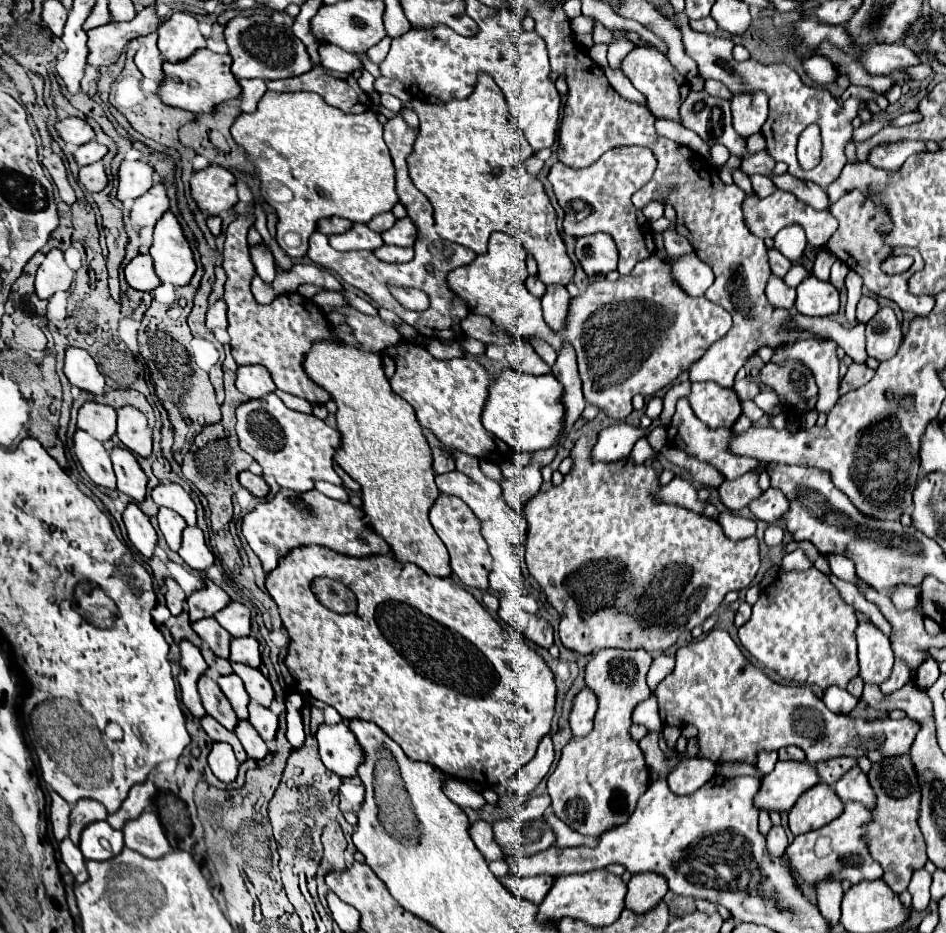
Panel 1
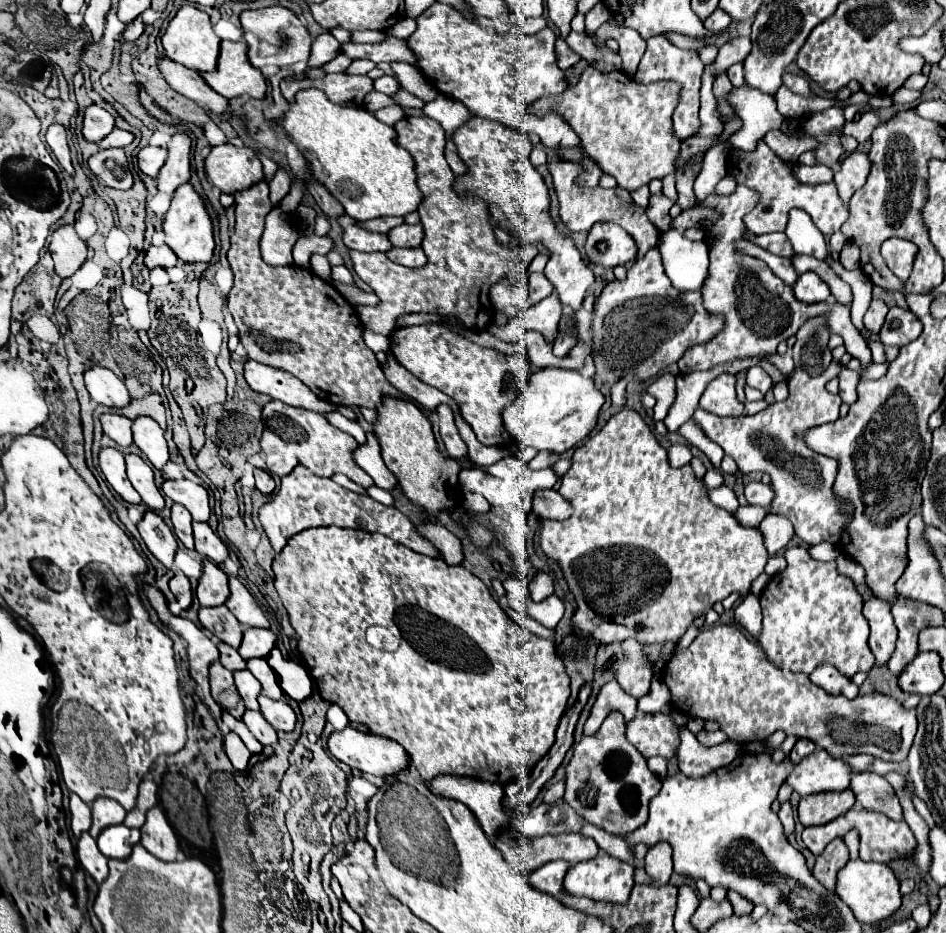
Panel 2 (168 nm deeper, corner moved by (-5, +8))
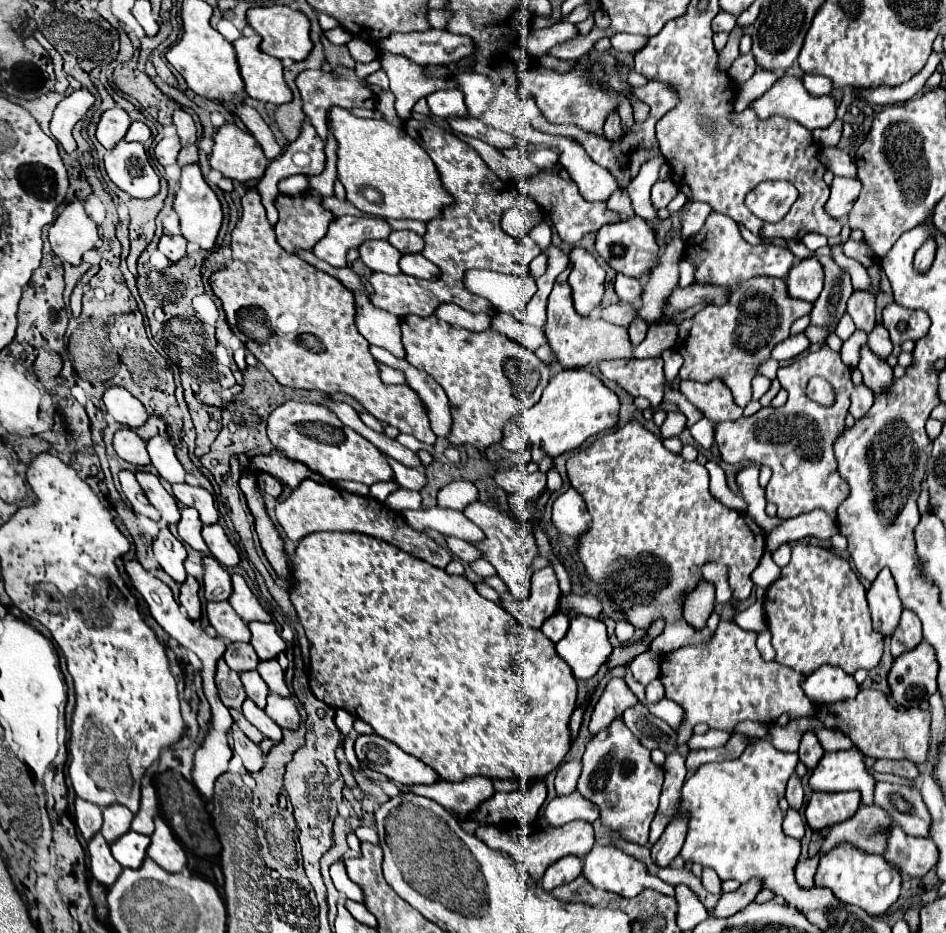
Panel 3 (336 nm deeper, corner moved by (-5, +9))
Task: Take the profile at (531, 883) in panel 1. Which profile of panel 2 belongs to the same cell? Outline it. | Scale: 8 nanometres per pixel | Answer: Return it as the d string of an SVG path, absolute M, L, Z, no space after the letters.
M551 861L551 865L543 865L535 873L531 873L531 885L559 899L563 891L563 877L567 875L569 867L571 865L567 865L567 861Z

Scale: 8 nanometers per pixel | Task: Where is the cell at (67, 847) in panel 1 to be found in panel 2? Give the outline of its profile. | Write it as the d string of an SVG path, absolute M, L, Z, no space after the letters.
M83 833L81 839L77 841L77 857L79 863L87 869L87 873L97 881L103 883L107 879L107 857L103 857L103 853L99 853L97 841L89 837L89 833Z

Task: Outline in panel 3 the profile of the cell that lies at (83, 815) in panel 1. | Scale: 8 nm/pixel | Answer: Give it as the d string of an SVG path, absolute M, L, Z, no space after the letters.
M111 804L103 808L103 826L101 826L103 838L109 844L115 842L119 836L123 836L129 830L131 820L133 820L133 814L121 804Z

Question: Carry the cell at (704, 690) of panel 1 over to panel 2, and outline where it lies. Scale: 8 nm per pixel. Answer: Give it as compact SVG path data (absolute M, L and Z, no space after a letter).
M713 625L713 629L701 631L687 649L677 651L665 663L663 681L671 691L671 705L675 709L687 713L689 717L717 721L721 725L721 731L725 731L729 739L737 743L767 739L777 729L781 729L787 735L811 739L815 745L827 749L833 757L867 753L883 761L905 761L917 731L915 711L905 709L893 697L887 697L883 693L859 695L855 699L847 699L843 695L827 695L821 687L813 685L805 673L785 673L777 669L771 661L765 659L763 649L749 641L735 625Z

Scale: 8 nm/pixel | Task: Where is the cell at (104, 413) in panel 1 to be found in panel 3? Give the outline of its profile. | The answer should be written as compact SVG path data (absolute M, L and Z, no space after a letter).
M121 428L121 430L115 432L113 448L127 462L133 462L137 466L149 464L149 454L145 450L145 440L141 436L137 436L131 428Z

